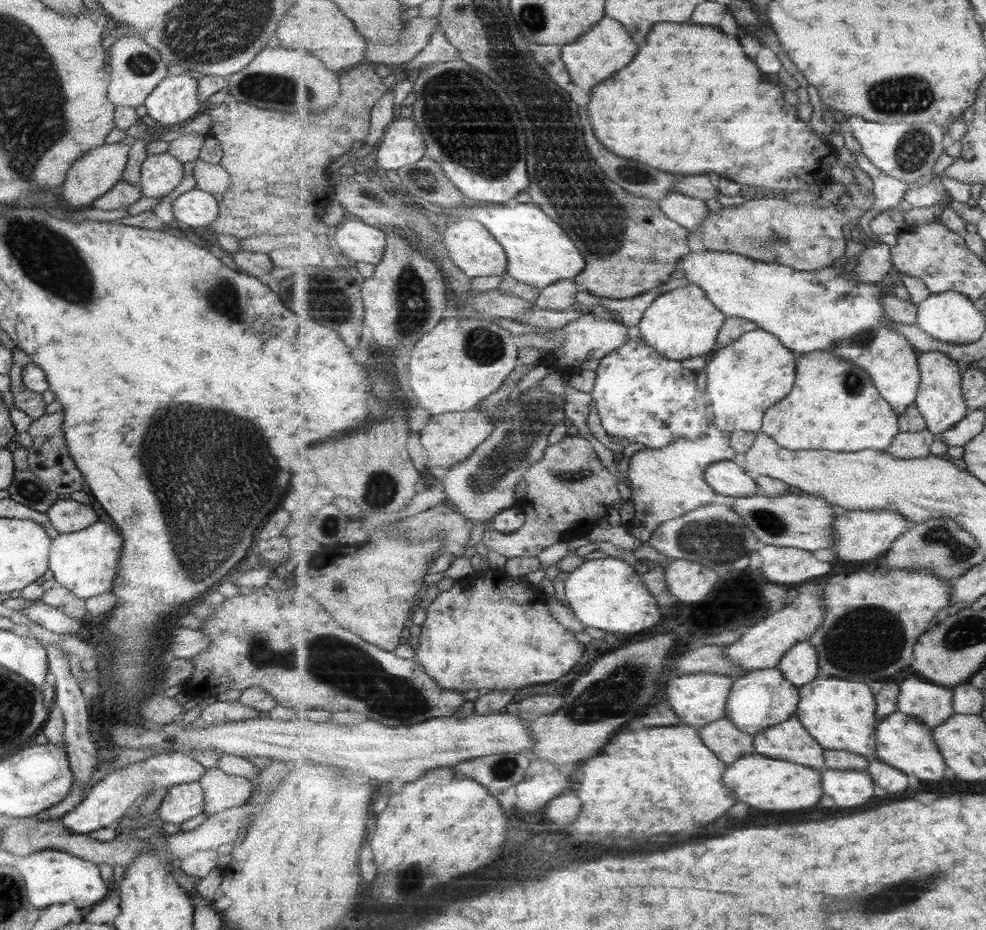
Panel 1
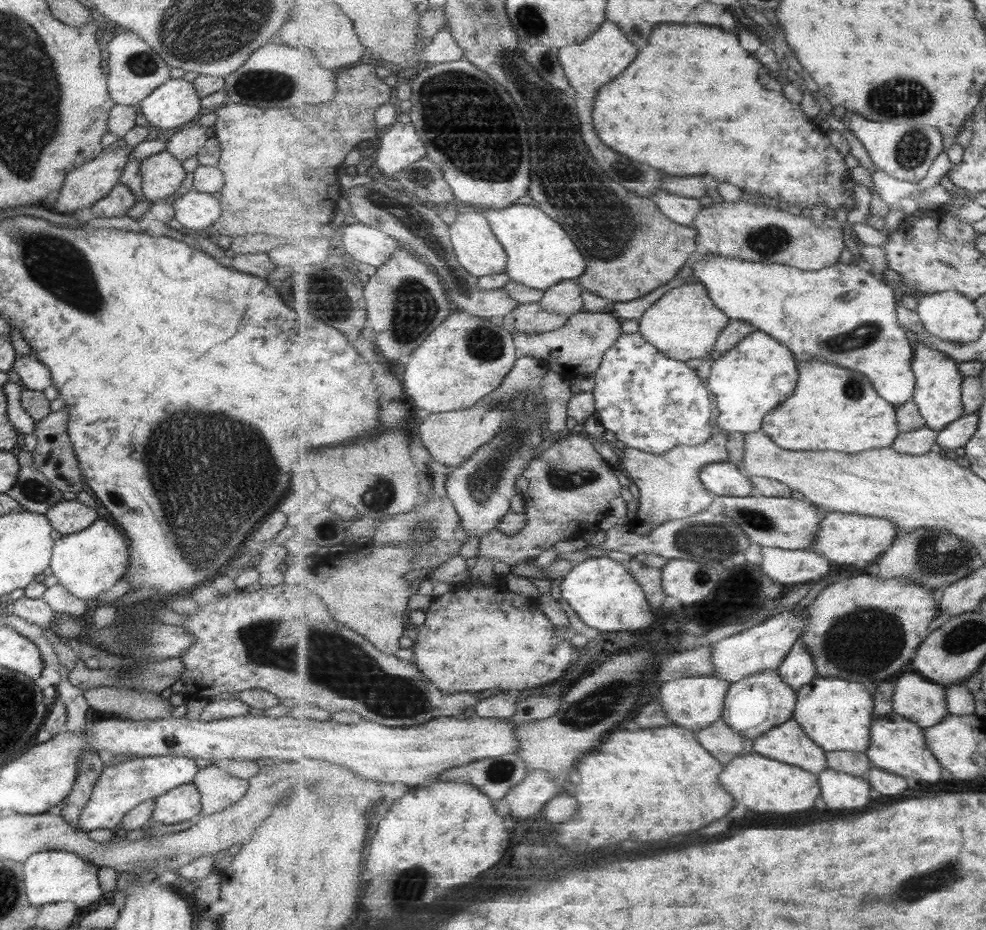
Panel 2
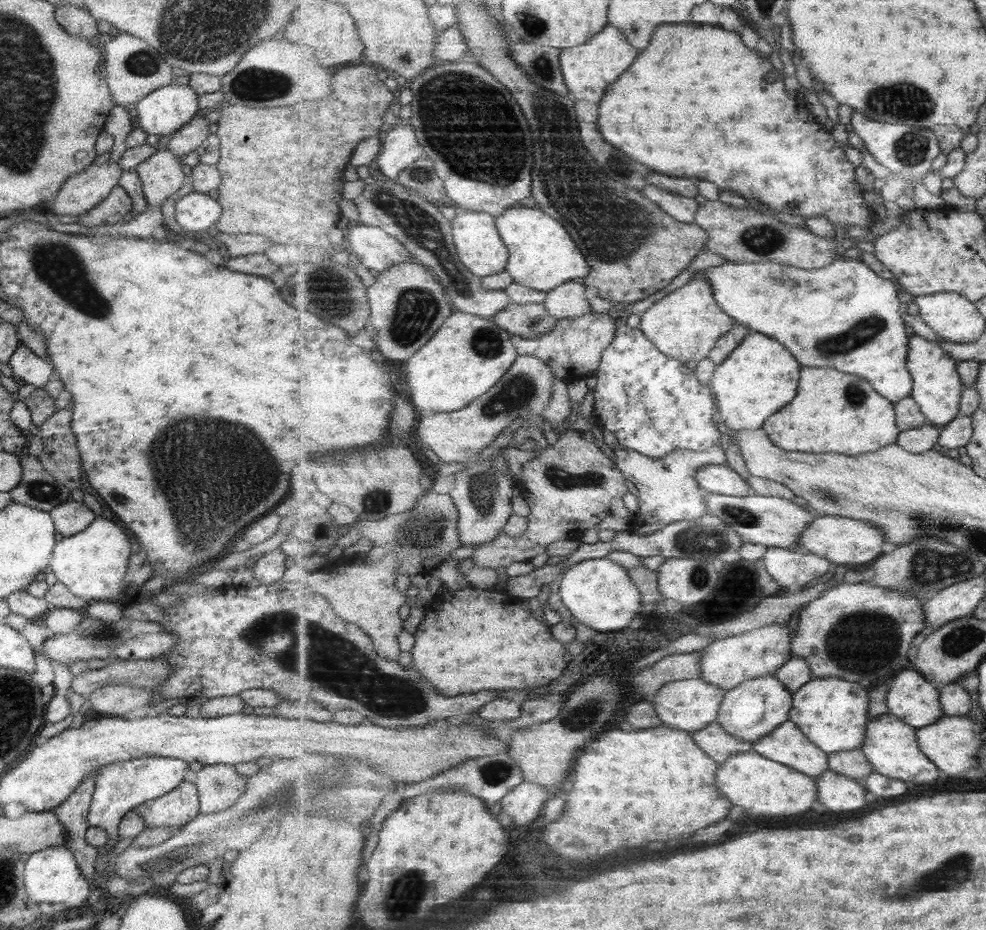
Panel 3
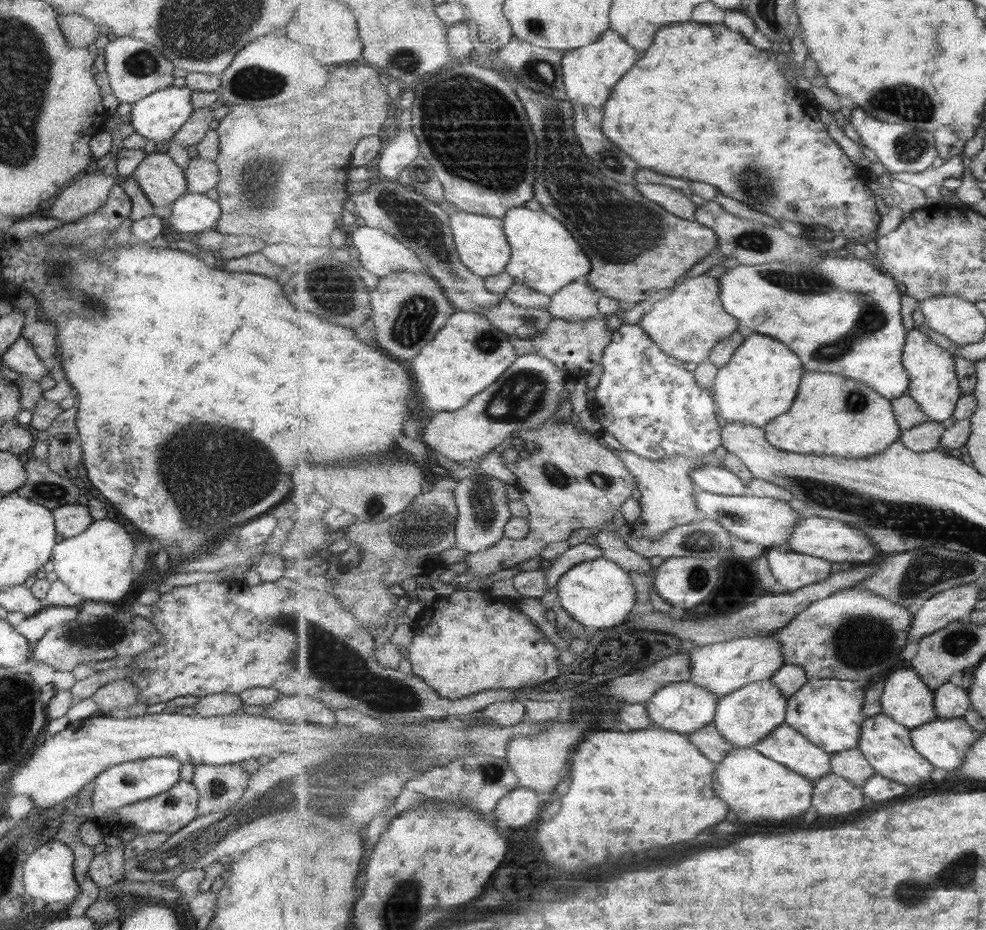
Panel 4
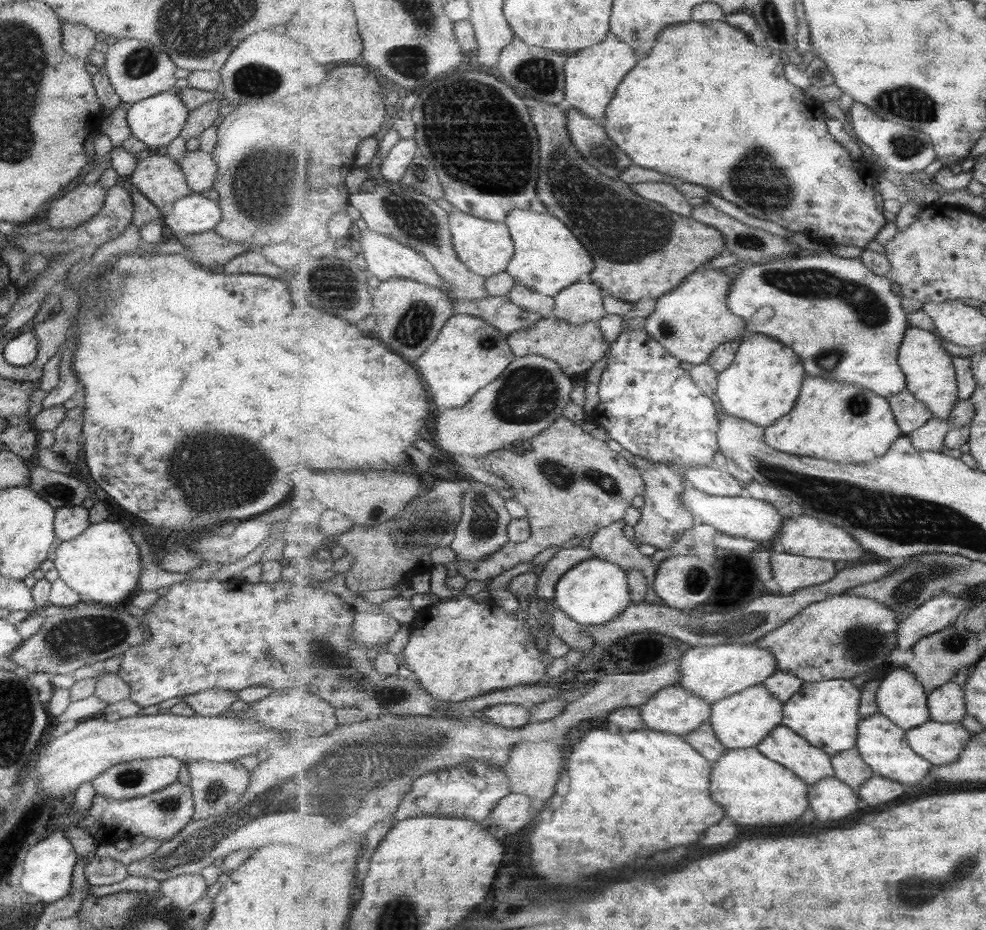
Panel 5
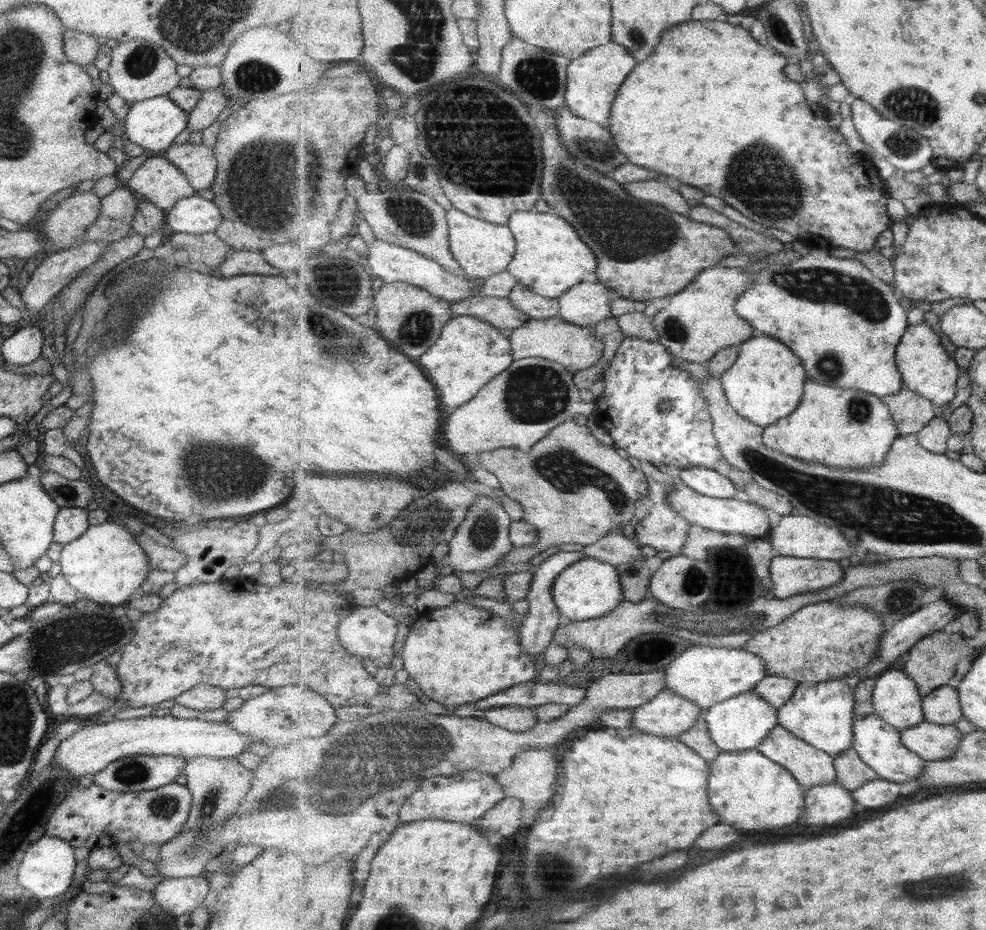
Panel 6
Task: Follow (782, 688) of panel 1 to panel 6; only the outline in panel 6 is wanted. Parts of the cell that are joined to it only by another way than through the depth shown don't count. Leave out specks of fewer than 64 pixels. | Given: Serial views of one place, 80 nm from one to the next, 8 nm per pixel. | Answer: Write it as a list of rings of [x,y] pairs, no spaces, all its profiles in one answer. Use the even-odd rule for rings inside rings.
[[[751,690],[712,706],[706,710],[703,718],[708,722],[709,732],[715,744],[723,753],[731,753],[757,749],[779,725],[778,710],[779,708],[761,698],[755,690]]]

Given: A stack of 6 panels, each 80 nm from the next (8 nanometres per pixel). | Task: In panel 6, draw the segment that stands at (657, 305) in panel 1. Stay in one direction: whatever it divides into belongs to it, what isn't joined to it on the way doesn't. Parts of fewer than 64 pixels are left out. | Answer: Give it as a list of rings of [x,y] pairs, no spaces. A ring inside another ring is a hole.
[[[711,266],[695,277],[685,290],[674,294],[670,303],[660,309],[653,317],[653,324],[659,333],[659,342],[663,343],[672,354],[681,360],[707,364],[721,349],[728,346],[741,346],[757,332],[754,326],[736,310],[738,298],[754,284],[751,273],[743,272],[741,267]]]

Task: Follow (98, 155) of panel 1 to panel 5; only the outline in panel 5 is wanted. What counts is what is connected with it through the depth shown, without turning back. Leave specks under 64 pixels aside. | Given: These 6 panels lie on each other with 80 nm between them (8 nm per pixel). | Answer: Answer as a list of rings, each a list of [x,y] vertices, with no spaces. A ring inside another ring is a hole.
[[[81,183],[51,202],[45,226],[53,230],[77,228],[99,213],[104,194],[105,190],[98,183]]]

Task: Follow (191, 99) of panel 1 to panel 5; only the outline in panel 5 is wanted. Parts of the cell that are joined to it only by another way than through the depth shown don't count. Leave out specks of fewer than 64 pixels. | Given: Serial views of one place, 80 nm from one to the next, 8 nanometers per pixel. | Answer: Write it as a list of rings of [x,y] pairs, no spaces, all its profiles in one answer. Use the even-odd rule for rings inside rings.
[[[174,88],[134,102],[126,110],[126,123],[130,136],[152,150],[177,138],[187,115]]]

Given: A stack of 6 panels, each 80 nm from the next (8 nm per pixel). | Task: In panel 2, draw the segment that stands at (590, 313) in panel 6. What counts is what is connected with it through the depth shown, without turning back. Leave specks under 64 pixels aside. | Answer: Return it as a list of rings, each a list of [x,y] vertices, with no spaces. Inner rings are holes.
[[[574,279],[545,290],[539,303],[547,312],[574,315],[588,309],[586,296],[586,291]]]

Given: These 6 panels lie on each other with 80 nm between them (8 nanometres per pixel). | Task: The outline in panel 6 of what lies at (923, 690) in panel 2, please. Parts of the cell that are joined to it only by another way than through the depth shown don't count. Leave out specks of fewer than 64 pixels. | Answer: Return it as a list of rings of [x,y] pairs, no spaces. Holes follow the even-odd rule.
[[[903,669],[882,672],[876,680],[873,704],[875,714],[901,730],[926,720],[918,683]]]

